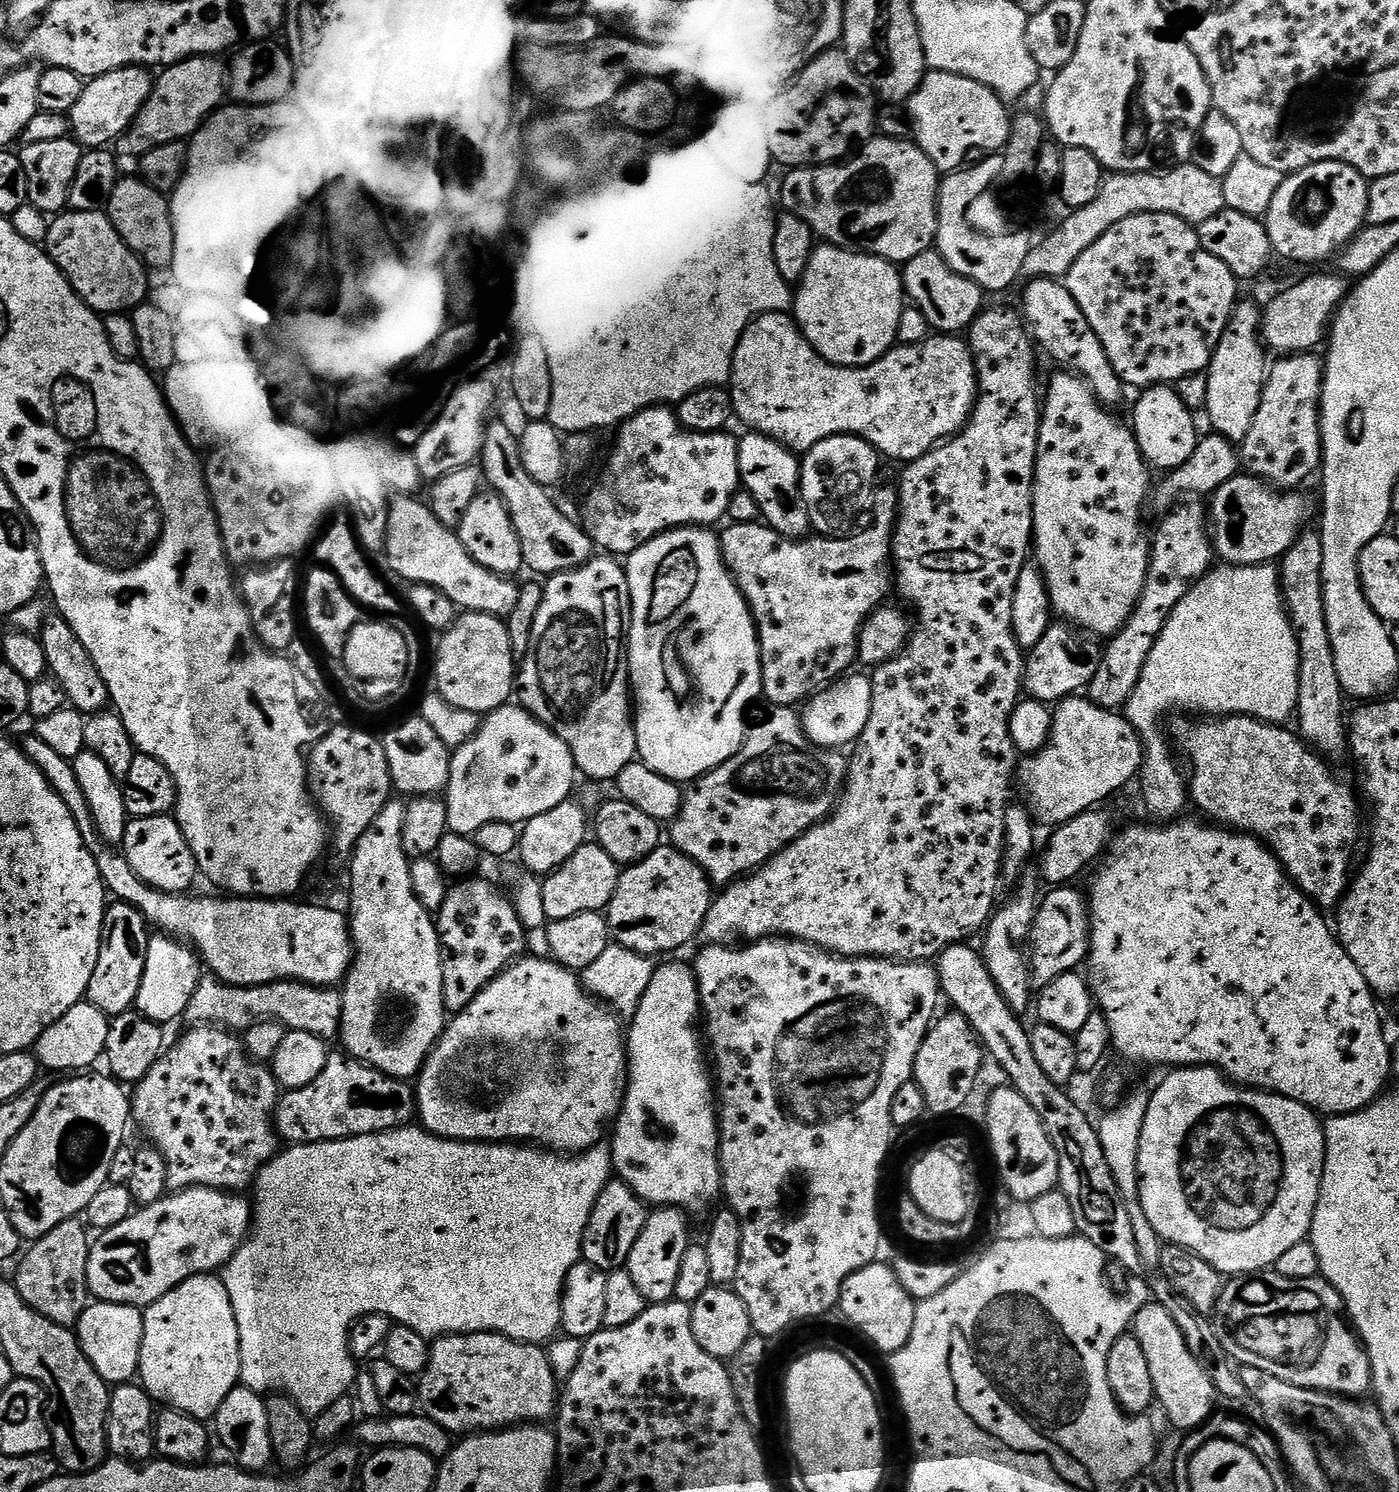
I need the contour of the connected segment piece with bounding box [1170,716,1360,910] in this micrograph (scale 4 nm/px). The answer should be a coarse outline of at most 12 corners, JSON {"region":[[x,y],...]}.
{"region":[[1252,716],[1170,728],[1190,800],[1321,910],[1353,879],[1356,792]]}

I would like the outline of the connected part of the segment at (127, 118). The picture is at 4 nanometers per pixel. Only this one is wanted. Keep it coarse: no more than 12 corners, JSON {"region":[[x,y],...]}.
{"region":[[131,66],[91,77],[66,116],[85,149],[111,145],[152,94]]}

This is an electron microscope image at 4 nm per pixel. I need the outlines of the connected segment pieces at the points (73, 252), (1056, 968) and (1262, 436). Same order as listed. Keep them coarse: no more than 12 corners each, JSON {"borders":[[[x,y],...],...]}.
{"borders":[[[65,210],[48,256],[97,314],[127,309],[144,268],[103,211]],[[1076,886],[1043,897],[1032,927],[1033,985],[1087,961],[1089,901]],[[1324,364],[1271,365],[1239,449],[1249,476],[1296,490],[1324,458]]]}

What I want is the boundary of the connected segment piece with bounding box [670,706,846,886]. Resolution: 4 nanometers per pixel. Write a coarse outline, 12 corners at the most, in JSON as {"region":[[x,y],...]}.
{"region":[[795,707],[691,781],[671,847],[716,886],[832,814],[846,779]]}

